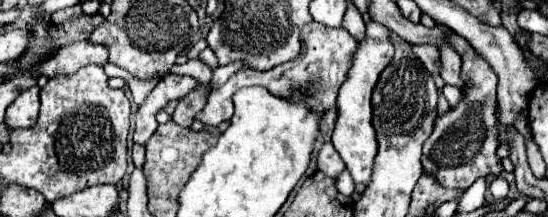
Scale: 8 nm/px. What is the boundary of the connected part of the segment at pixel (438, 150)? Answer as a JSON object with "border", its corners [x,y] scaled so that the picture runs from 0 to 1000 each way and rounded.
{"border":[[[823,143],[816,161],[823,207],[838,235],[843,267],[841,355],[852,373],[852,401],[841,410],[845,447],[838,484],[823,493],[816,521],[794,548],[794,594],[786,631],[772,659],[772,797],[790,806],[808,862],[819,871],[852,871],[870,816],[907,816],[918,788],[914,733],[903,714],[907,650],[907,558],[903,558],[903,401],[907,355],[881,263],[859,226],[859,207]]]}

